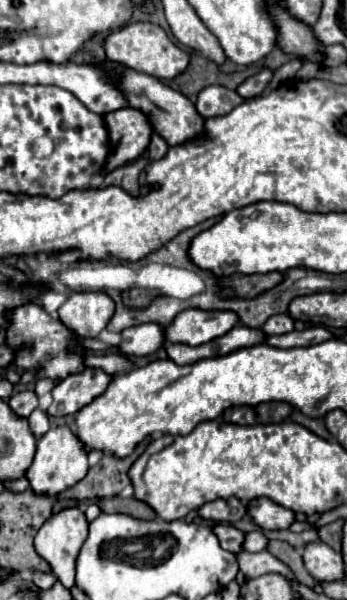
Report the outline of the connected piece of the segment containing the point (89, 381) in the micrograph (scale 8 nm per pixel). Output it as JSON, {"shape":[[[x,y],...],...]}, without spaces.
{"shape":[[[84,368],[80,374],[70,374],[52,390],[54,402],[48,408],[48,414],[76,414],[76,410],[88,406],[96,394],[104,394],[104,386],[108,386],[110,380],[112,376],[100,368]]]}

